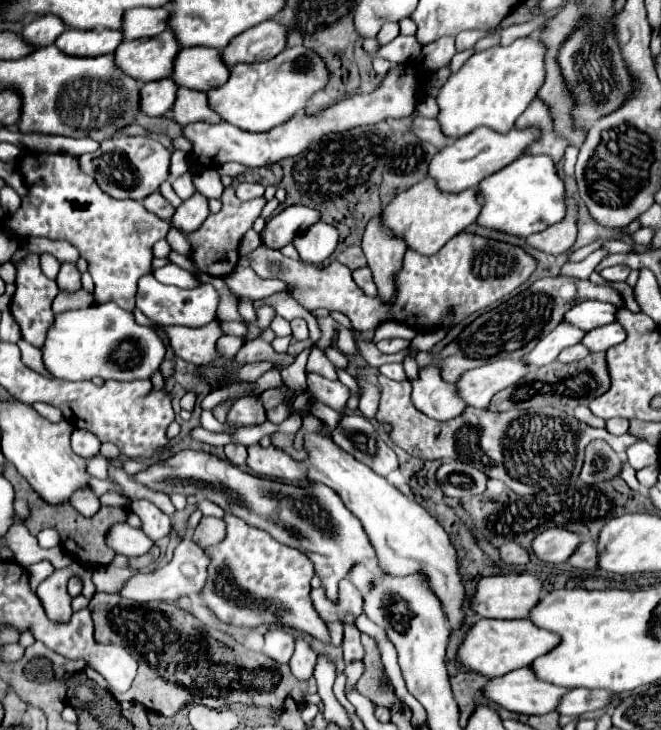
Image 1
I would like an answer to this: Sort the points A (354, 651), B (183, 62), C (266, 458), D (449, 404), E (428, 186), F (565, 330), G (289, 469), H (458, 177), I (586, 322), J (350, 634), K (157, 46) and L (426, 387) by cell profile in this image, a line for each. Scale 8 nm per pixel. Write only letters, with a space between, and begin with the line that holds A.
A J
B
C G
D L
E
F
H
I
K

